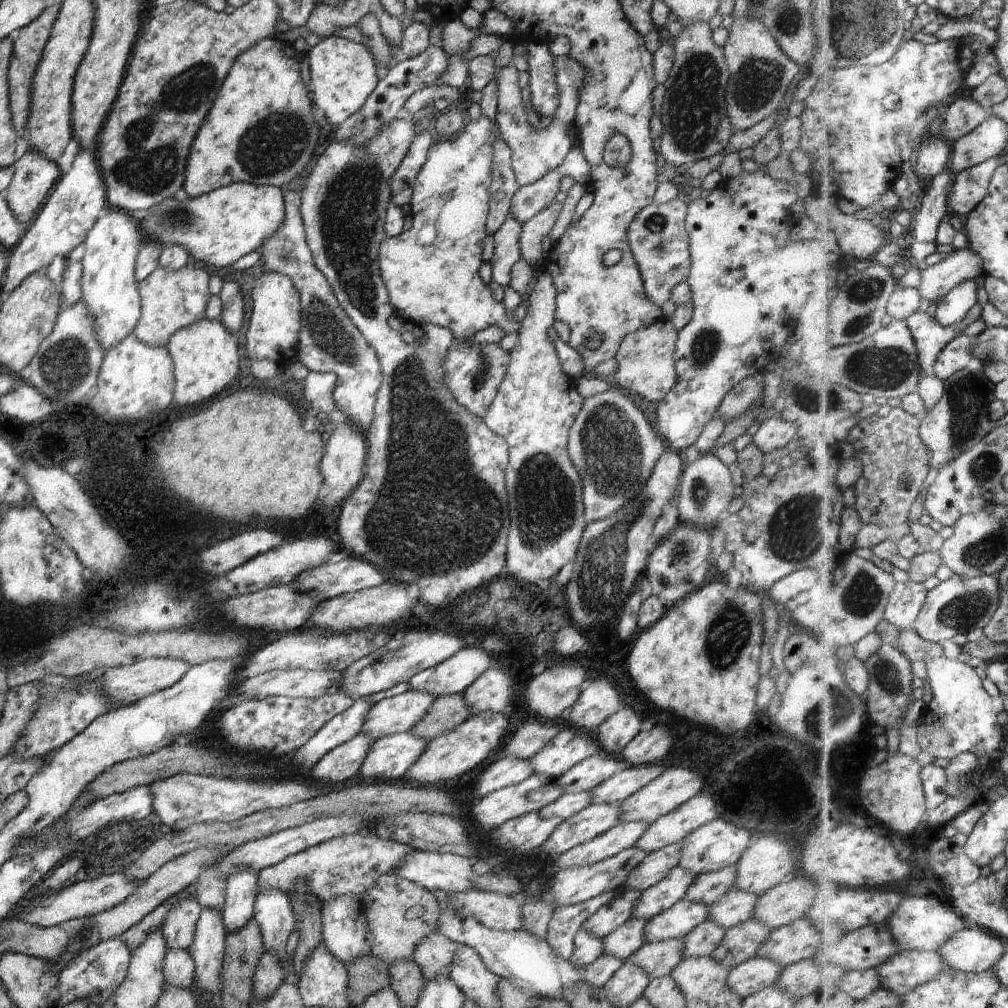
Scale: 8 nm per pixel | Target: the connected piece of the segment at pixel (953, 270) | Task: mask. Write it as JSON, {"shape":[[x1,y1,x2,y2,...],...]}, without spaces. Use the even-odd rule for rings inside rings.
{"shape":[[967,246,921,273,921,295,938,306,938,302,942,302,959,284,979,276,984,277,986,262,976,250]]}

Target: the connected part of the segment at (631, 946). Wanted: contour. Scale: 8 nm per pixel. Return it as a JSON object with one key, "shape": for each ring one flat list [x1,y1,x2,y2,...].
{"shape":[[628,919,614,932,607,934,603,939,603,954,616,957,623,961,643,944,643,930,645,922,642,919]]}

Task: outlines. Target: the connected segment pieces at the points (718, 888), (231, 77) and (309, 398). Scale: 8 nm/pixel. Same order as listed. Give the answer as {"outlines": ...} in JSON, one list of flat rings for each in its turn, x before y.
{"outlines":[[[728,865,720,870,698,875,686,889,684,899,711,905,733,888,737,865]],[[276,37,260,40,256,46,248,48,236,58,218,92,218,98,214,100,206,120,202,122,192,142,184,185,189,198,209,194,235,182,283,187,300,178,302,170,314,154,319,126,312,117,314,104,309,87,304,86,300,78,299,53,292,43,280,41]],[[333,374,311,375,307,379,304,398,306,402,310,403,312,410,328,415,336,410,331,396,336,380,337,378]]]}

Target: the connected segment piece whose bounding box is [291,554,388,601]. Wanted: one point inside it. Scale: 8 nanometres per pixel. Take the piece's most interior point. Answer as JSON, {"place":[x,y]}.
{"place":[346,574]}

